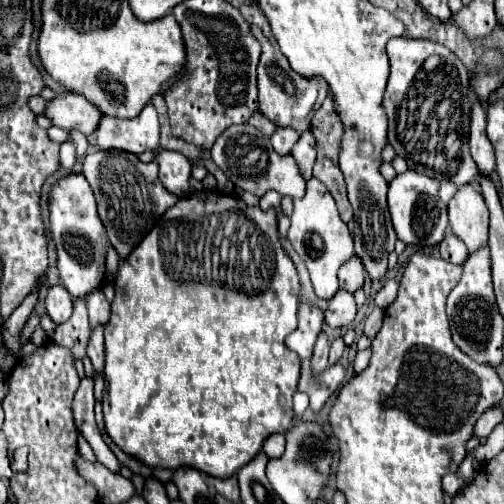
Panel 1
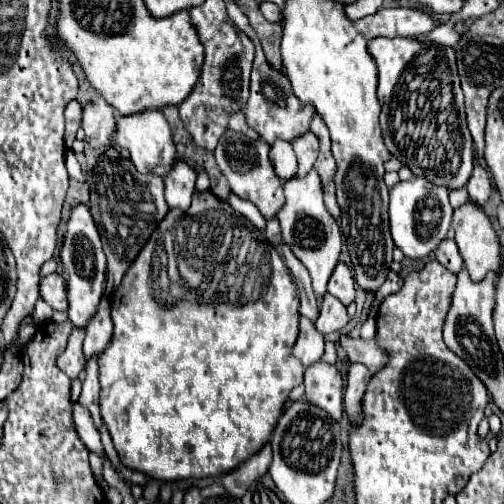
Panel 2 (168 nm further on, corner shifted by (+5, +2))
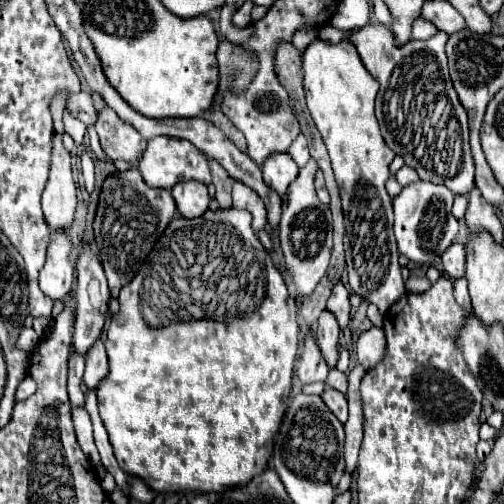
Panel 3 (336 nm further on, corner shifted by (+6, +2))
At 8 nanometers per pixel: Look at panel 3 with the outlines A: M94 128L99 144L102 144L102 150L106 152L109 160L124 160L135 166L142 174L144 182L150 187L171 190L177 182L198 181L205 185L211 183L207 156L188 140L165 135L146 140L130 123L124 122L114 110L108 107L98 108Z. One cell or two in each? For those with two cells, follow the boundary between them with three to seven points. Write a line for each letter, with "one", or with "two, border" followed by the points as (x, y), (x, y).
A: two, border (147, 140), (140, 156), (133, 165)

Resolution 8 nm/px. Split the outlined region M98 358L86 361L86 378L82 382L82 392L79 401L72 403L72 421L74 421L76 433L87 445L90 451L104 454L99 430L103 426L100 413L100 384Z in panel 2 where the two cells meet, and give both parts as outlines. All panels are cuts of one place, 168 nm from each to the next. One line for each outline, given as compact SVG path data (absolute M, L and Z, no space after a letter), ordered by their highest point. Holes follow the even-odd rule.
M91 358L86 361L84 369L86 371L86 378L82 382L82 392L78 402L82 403L86 410L90 412L93 425L99 431L104 422L100 413L100 384L97 359Z
M78 401L72 403L72 421L74 421L76 433L79 433L84 445L87 445L90 451L97 451L100 454L104 454L101 438L99 438L100 432L95 429L90 412Z

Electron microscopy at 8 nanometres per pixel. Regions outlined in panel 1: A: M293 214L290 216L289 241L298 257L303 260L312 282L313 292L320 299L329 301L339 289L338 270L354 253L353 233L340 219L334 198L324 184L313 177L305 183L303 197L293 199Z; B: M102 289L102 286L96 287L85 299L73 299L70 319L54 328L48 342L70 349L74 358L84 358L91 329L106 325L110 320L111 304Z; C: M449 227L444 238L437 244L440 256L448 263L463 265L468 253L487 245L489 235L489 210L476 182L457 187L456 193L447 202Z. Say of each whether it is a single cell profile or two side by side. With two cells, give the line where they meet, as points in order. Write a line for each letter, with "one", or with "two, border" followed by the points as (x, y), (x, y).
A: one
B: two, border (85, 299), (85, 308), (91, 328)
C: two, border (448, 230), (463, 243), (469, 252)

